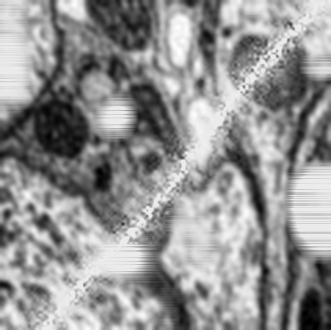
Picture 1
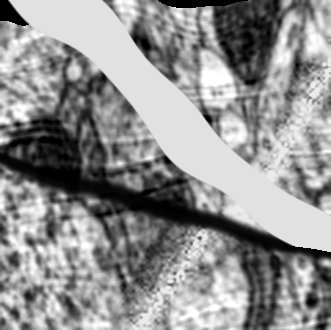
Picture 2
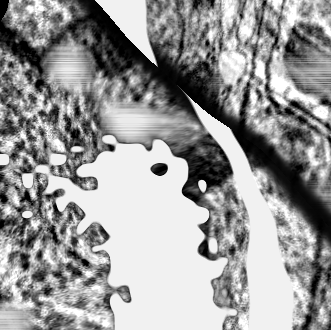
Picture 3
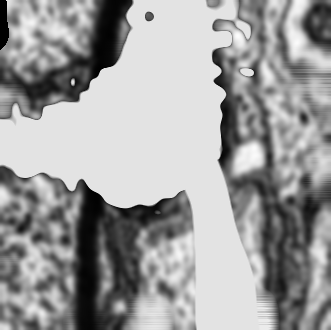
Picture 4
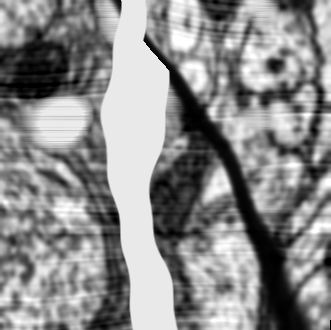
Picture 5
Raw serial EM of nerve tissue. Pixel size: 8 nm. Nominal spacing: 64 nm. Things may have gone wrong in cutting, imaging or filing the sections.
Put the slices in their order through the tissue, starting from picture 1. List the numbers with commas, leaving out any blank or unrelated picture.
1, 3, 4, 5, 2

